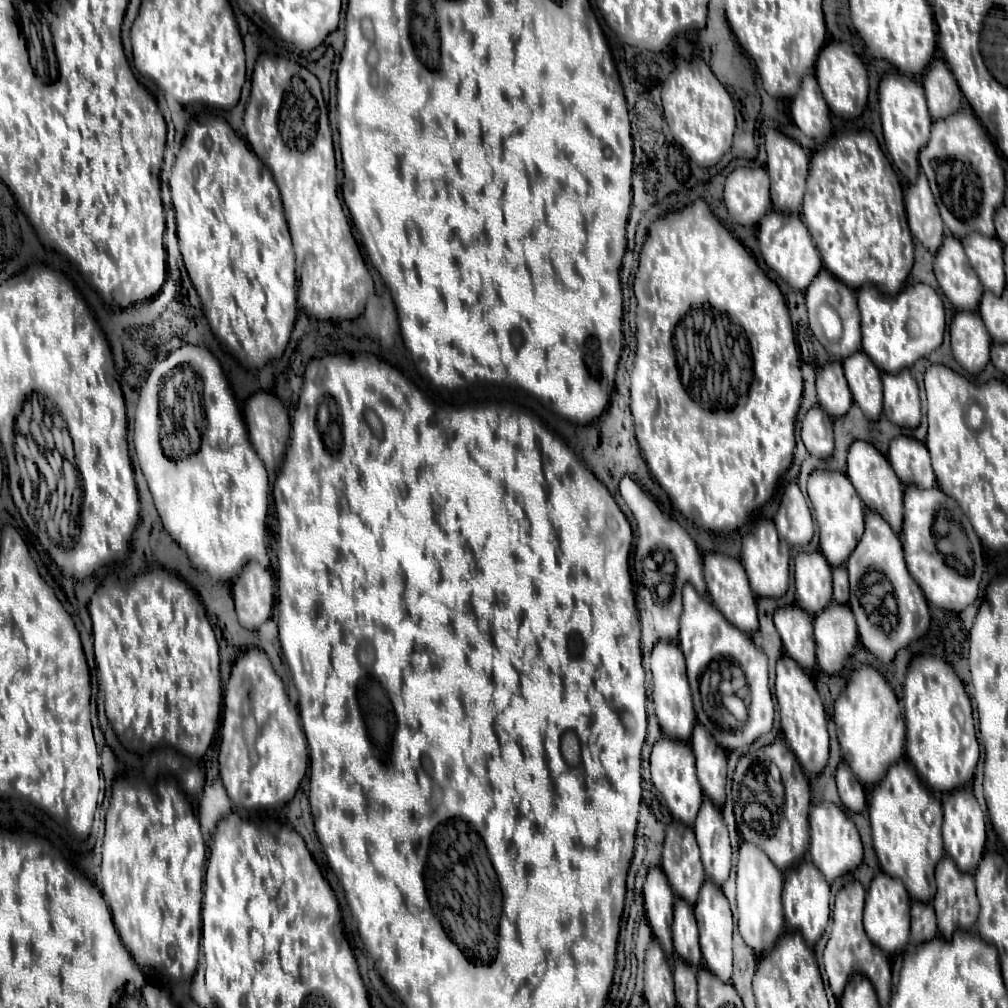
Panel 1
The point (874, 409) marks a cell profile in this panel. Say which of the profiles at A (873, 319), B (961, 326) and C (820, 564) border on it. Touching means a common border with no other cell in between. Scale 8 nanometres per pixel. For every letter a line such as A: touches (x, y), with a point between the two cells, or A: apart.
A: touches (870, 361)
B: apart
C: apart

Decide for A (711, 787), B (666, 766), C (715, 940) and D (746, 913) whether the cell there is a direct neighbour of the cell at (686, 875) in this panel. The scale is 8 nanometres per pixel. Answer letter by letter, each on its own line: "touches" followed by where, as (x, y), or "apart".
A: apart
B: touches (681, 823)
C: touches (699, 892)
D: apart

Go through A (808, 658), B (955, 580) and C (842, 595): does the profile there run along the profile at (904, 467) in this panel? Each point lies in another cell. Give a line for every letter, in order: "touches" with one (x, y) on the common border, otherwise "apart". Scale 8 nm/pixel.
A: apart
B: touches (920, 486)
C: apart

